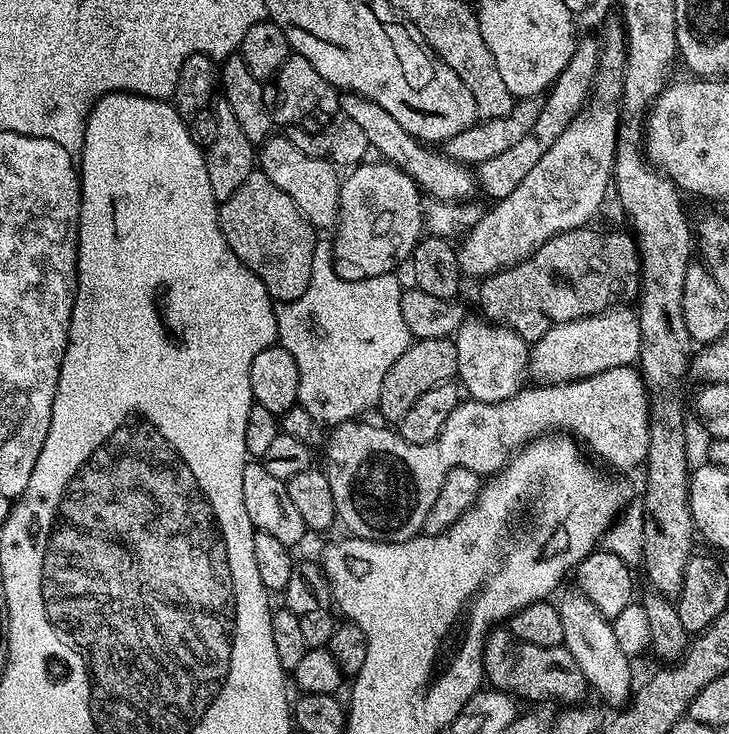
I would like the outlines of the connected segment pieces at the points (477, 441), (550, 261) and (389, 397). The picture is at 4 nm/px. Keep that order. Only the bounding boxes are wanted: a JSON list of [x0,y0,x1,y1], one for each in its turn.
[[326,366,650,544],[480,226,642,342],[378,338,458,422]]

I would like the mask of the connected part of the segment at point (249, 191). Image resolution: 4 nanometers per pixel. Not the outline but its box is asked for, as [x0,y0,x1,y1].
[219,170,318,301]

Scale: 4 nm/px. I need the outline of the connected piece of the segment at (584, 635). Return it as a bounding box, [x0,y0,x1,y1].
[558,590,634,706]

